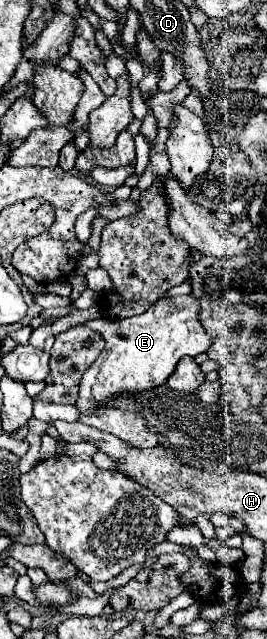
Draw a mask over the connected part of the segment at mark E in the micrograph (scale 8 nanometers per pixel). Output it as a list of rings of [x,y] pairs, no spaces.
[[[190,294],[164,298],[140,316],[120,322],[104,322],[104,318],[96,318],[88,320],[86,326],[98,330],[104,336],[106,346],[102,356],[94,360],[80,380],[78,400],[74,404],[80,414],[94,414],[112,398],[162,386],[176,370],[182,356],[198,356],[212,346],[212,340],[200,326],[200,306],[196,306],[196,300]]]

